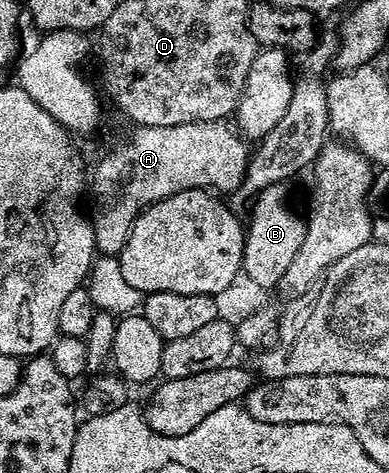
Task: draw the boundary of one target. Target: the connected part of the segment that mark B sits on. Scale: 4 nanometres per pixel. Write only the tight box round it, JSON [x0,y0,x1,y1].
[242,183,306,290]

